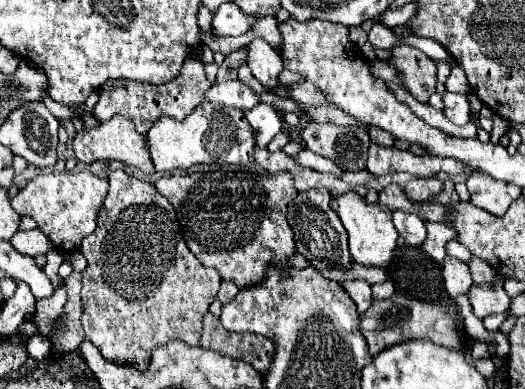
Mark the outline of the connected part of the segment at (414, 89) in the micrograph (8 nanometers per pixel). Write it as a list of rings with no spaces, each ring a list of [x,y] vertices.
[[[401,44],[389,50],[389,66],[395,68],[401,84],[419,102],[427,104],[429,96],[436,91],[437,66],[421,50]]]

